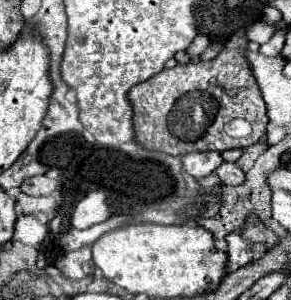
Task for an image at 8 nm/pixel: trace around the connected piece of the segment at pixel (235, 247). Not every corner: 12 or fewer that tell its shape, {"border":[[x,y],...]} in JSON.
{"border":[[238,230],[228,234],[228,264],[246,266],[266,246],[250,244]]}

